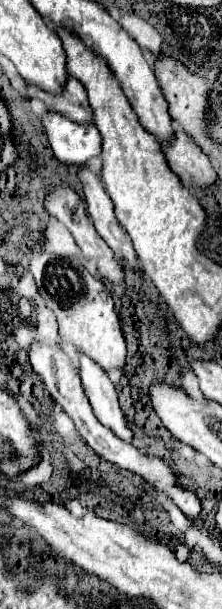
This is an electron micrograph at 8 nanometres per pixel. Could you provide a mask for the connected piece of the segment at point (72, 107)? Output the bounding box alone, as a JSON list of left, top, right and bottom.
[26,75,92,123]

